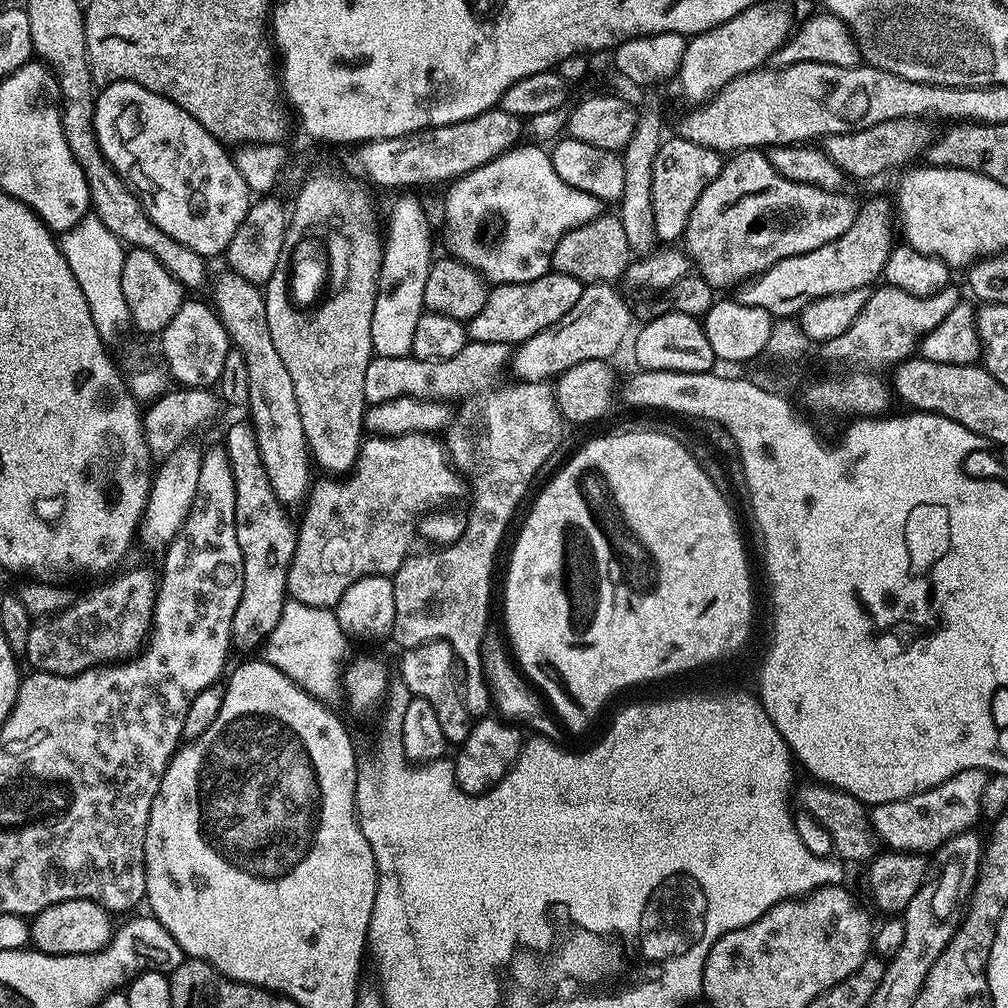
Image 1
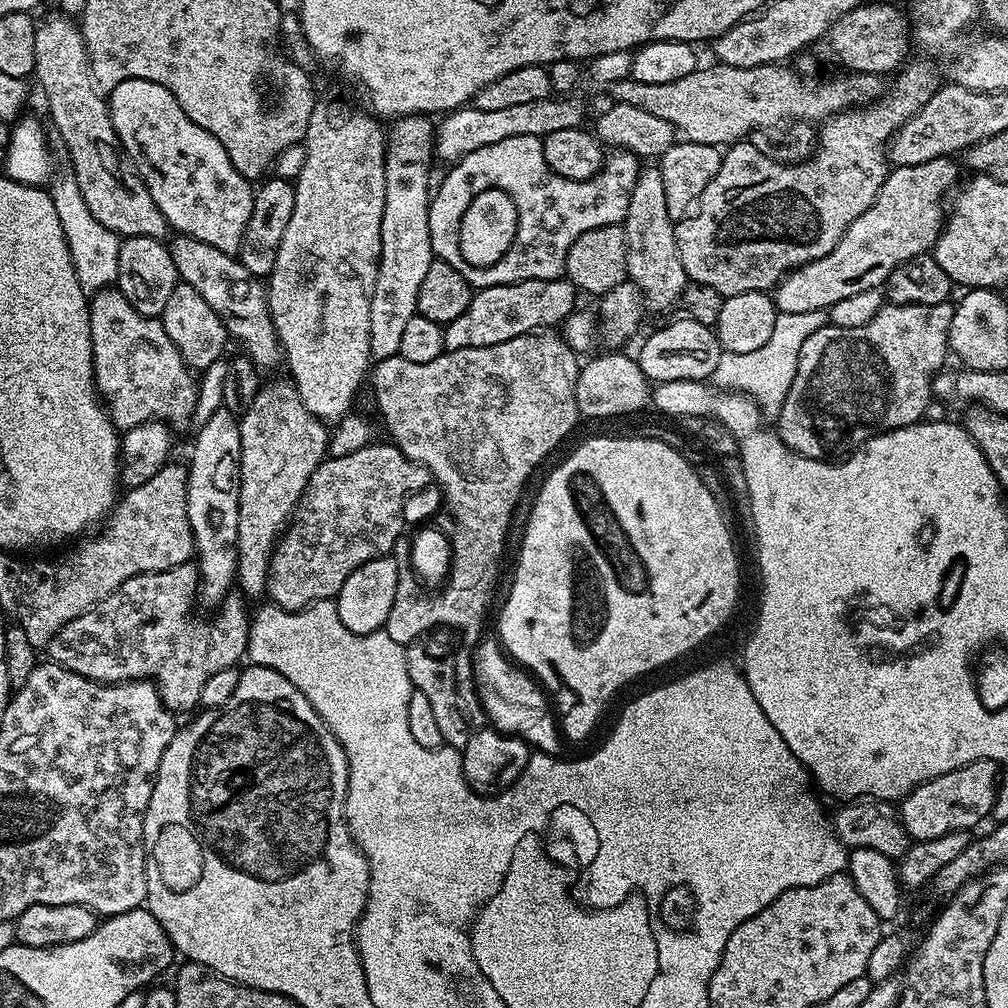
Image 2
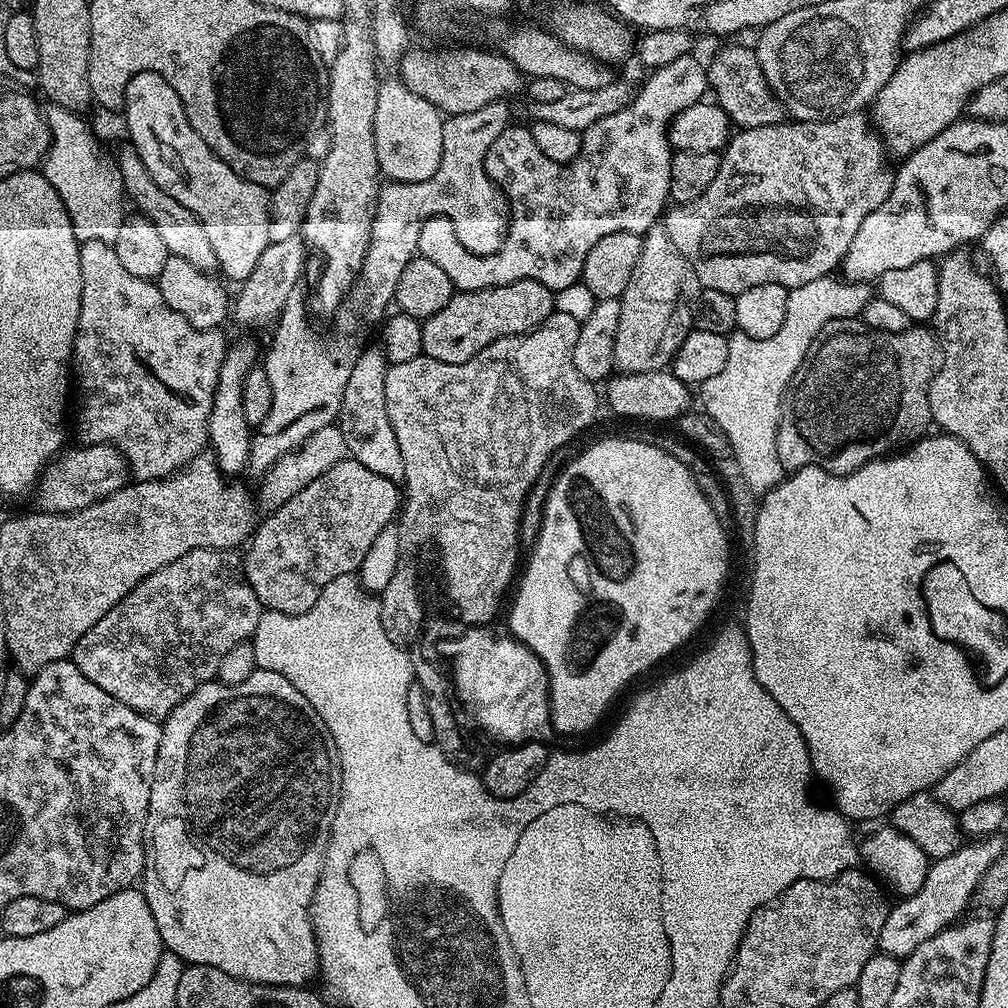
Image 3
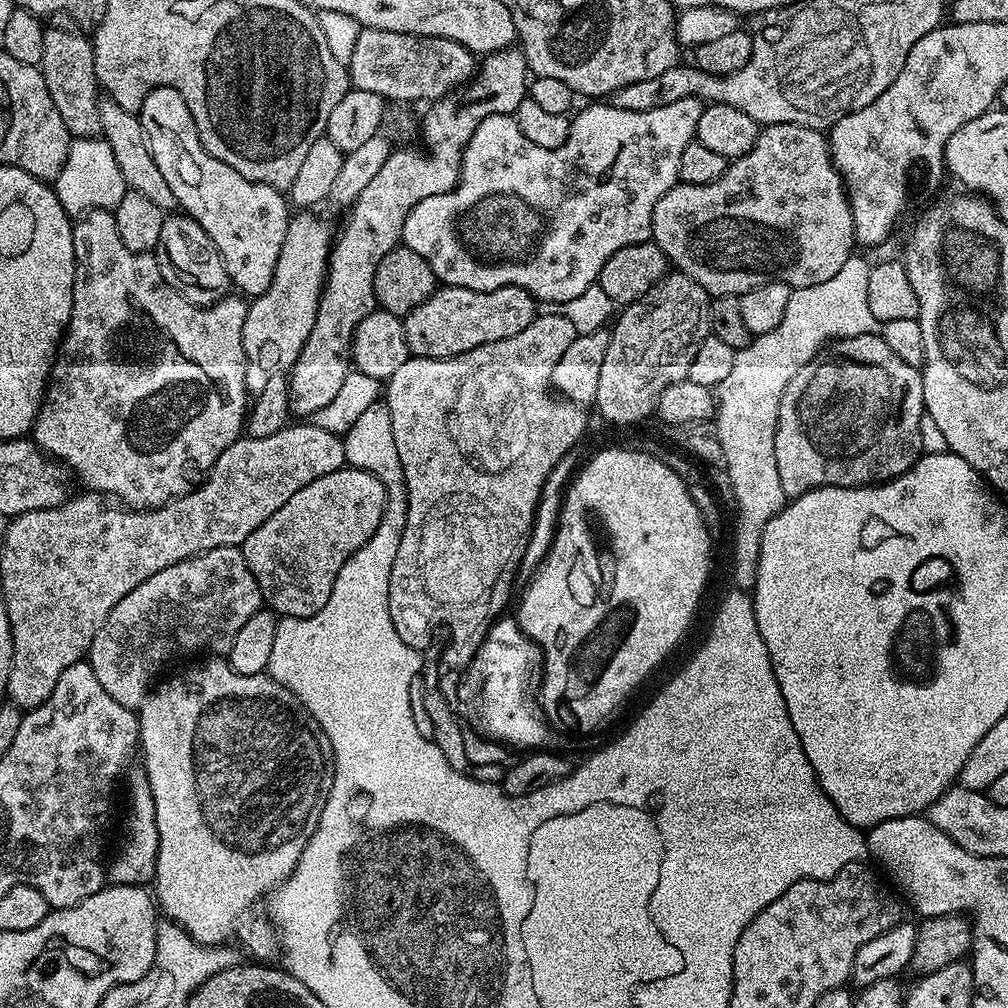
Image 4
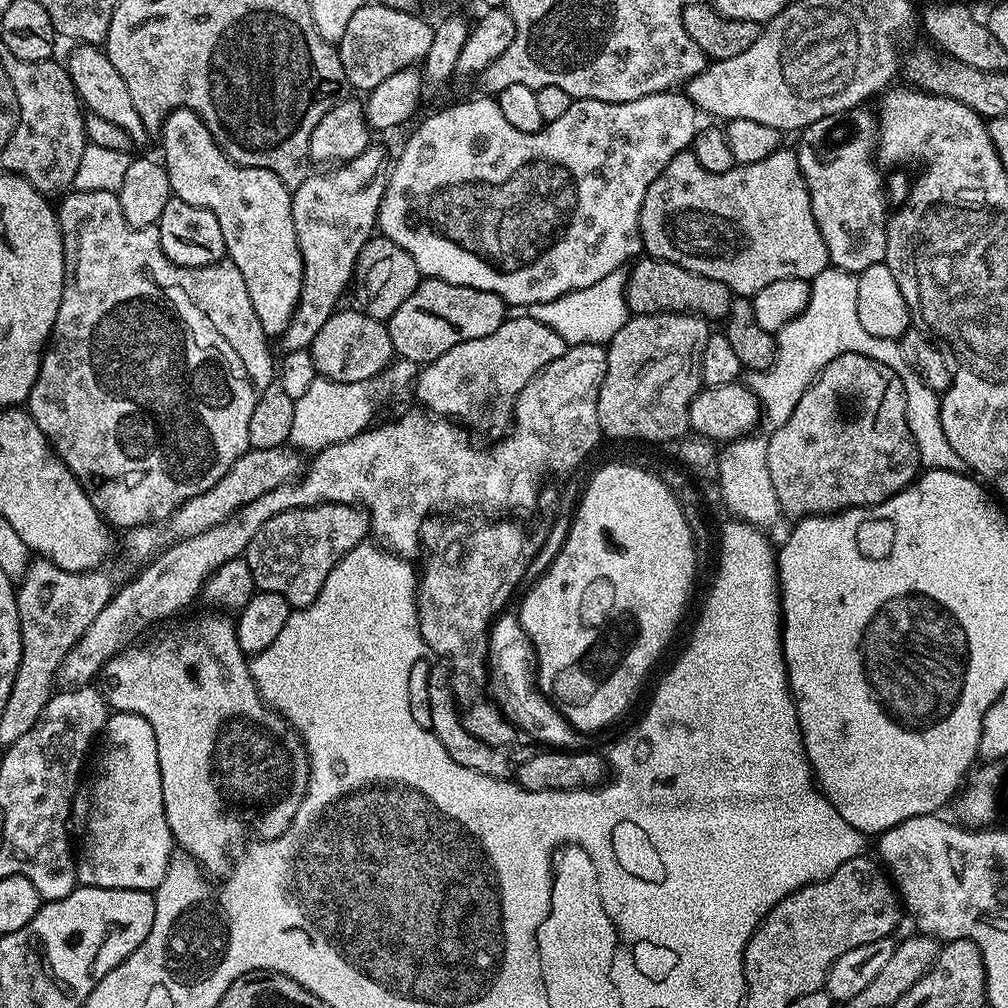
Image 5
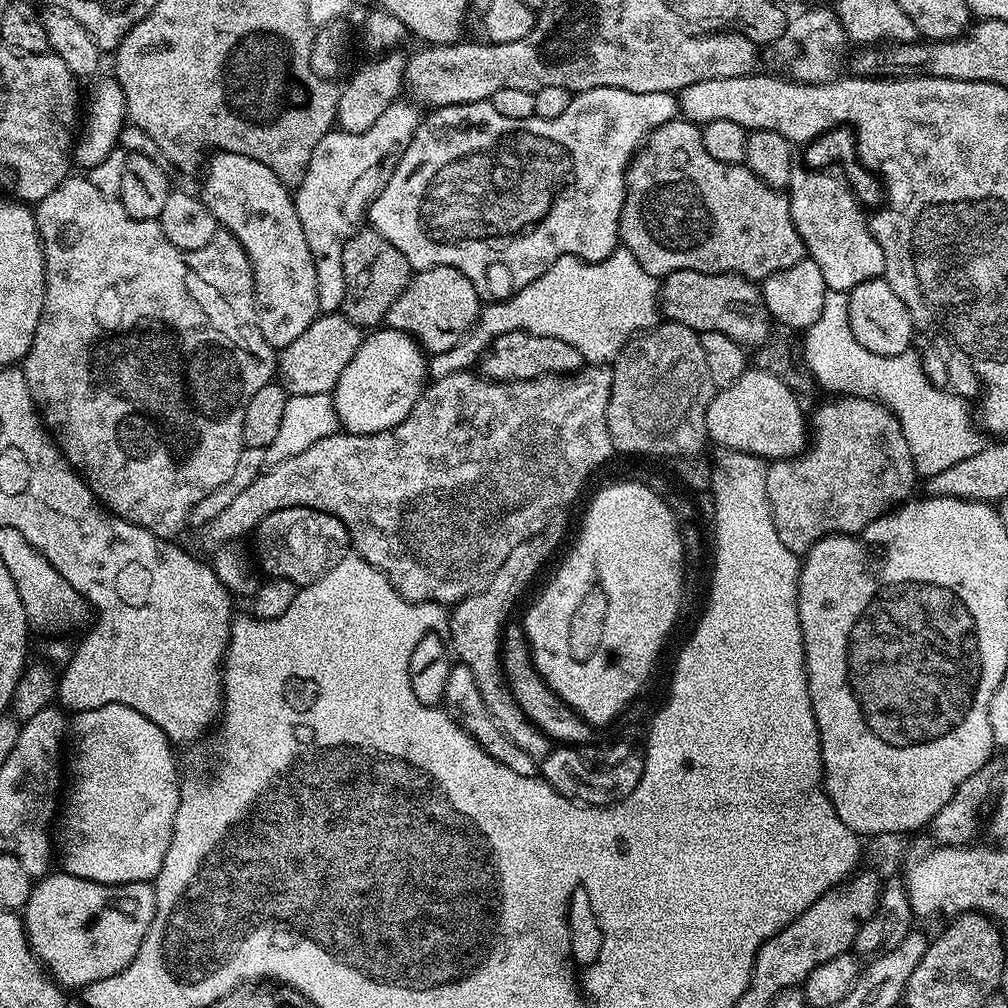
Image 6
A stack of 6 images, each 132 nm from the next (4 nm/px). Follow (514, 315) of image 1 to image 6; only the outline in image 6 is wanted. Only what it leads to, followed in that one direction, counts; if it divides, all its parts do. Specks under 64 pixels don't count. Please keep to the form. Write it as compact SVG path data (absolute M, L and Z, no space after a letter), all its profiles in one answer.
M434 266L421 268L402 290L398 302L390 306L384 324L405 332L412 337L425 353L445 352L464 339L480 319L482 297L474 282L454 266Z

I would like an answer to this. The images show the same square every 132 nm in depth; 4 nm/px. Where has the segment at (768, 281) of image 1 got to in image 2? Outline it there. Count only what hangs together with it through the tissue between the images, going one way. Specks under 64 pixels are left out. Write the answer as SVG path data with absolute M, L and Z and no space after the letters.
M943 156L918 166L893 167L870 210L850 222L838 246L814 262L793 268L776 285L777 309L786 314L824 312L842 302L842 298L851 298L862 290L880 288L902 262L931 253L946 222L946 210L942 208L944 195L957 187L956 179L960 176L961 169L958 164L956 169L954 161Z

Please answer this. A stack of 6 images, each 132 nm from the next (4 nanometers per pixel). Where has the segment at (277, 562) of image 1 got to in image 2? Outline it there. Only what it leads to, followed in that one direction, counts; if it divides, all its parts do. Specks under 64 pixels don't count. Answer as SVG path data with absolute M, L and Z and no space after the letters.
M287 379L277 384L265 383L240 422L240 497L238 498L238 538L236 539L236 578L245 597L265 595L268 586L268 567L276 553L276 545L300 496L310 482L310 474L329 455L330 428L323 420L306 410L296 393L296 385Z

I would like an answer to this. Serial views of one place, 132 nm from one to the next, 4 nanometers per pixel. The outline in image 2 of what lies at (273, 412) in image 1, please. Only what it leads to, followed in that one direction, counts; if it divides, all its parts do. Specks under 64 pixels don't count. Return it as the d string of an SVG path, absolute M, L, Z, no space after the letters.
M173 235L170 240L170 251L174 258L177 277L183 283L194 286L202 298L218 314L224 322L224 329L233 341L238 340L244 348L243 355L247 356L257 369L272 368L282 360L279 343L276 339L274 322L268 315L268 298L263 283L236 256L226 254L222 250L214 250L193 236Z

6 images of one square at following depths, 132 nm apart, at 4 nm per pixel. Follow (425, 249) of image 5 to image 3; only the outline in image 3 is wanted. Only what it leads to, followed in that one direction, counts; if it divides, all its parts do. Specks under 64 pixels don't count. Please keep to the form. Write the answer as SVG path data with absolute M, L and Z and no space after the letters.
M689 54L682 58L677 58L675 62L666 62L666 66L661 68L653 68L647 75L648 81L641 88L638 88L638 91L632 97L632 101L625 108L618 110L618 114L610 114L610 118L601 118L600 121L594 122L594 126L586 129L580 138L580 153L569 164L550 162L550 158L546 158L546 154L542 154L542 150L538 150L538 146L534 146L534 138L527 127L516 128L516 126L509 126L496 139L494 146L490 146L490 150L486 150L484 169L488 177L496 184L496 187L508 197L508 210L510 213L508 238L493 256L476 256L470 250L466 250L466 246L462 246L462 242L458 242L458 238L454 234L454 226L444 216L432 216L422 226L422 230L418 234L419 255L430 258L430 262L434 262L448 275L453 289L462 292L473 292L483 288L497 288L498 286L506 286L510 282L518 282L519 280L537 280L542 282L542 286L559 290L577 283L581 279L582 266L586 262L586 254L590 254L590 249L601 238L606 238L606 234L625 232L626 234L638 234L643 237L645 232L649 232L650 229L657 227L658 221L663 217L666 205L670 200L668 194L670 190L670 162L672 161L674 149L668 142L668 126L679 112L686 110L686 106L694 106L705 99L704 92L707 93L709 91L708 70L703 59L700 61L696 54Z

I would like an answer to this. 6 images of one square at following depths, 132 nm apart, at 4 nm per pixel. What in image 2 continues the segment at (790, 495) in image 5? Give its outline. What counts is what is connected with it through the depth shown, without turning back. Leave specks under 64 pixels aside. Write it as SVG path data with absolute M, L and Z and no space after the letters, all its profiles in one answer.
M885 303L883 308L878 310L866 326L854 326L853 328L839 328L831 322L825 323L823 328L814 330L810 338L806 338L806 343L802 346L802 354L798 354L798 370L794 374L794 382L790 386L790 394L782 402L782 410L778 417L778 435L780 441L790 450L794 450L799 456L805 456L811 460L831 461L833 458L844 458L856 451L860 445L871 440L873 436L880 436L890 430L905 428L911 424L919 424L925 419L924 411L928 408L928 403L933 403L932 380L936 373L945 367L944 359L949 359L948 335L950 334L950 322L952 321L951 303L935 304L934 306L922 306L921 304L893 304Z

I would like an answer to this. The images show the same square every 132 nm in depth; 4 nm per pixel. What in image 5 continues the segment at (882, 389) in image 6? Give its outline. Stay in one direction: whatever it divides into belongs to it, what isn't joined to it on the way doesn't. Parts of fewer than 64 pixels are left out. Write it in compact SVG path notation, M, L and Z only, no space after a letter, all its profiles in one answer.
M828 267L822 270L810 282L812 293L808 299L806 310L798 314L782 330L775 333L776 361L765 372L748 372L746 383L748 389L760 399L762 420L769 429L780 428L794 414L794 406L798 406L798 398L816 380L821 372L834 358L847 352L862 354L866 358L874 358L874 362L882 362L890 366L902 378L902 386L906 390L906 422L910 426L910 434L918 446L920 463L925 469L961 467L958 454L946 442L946 434L940 421L940 396L931 392L917 374L915 367L904 355L900 340L877 338L862 326L858 319L858 282L851 272L843 272L840 268Z

